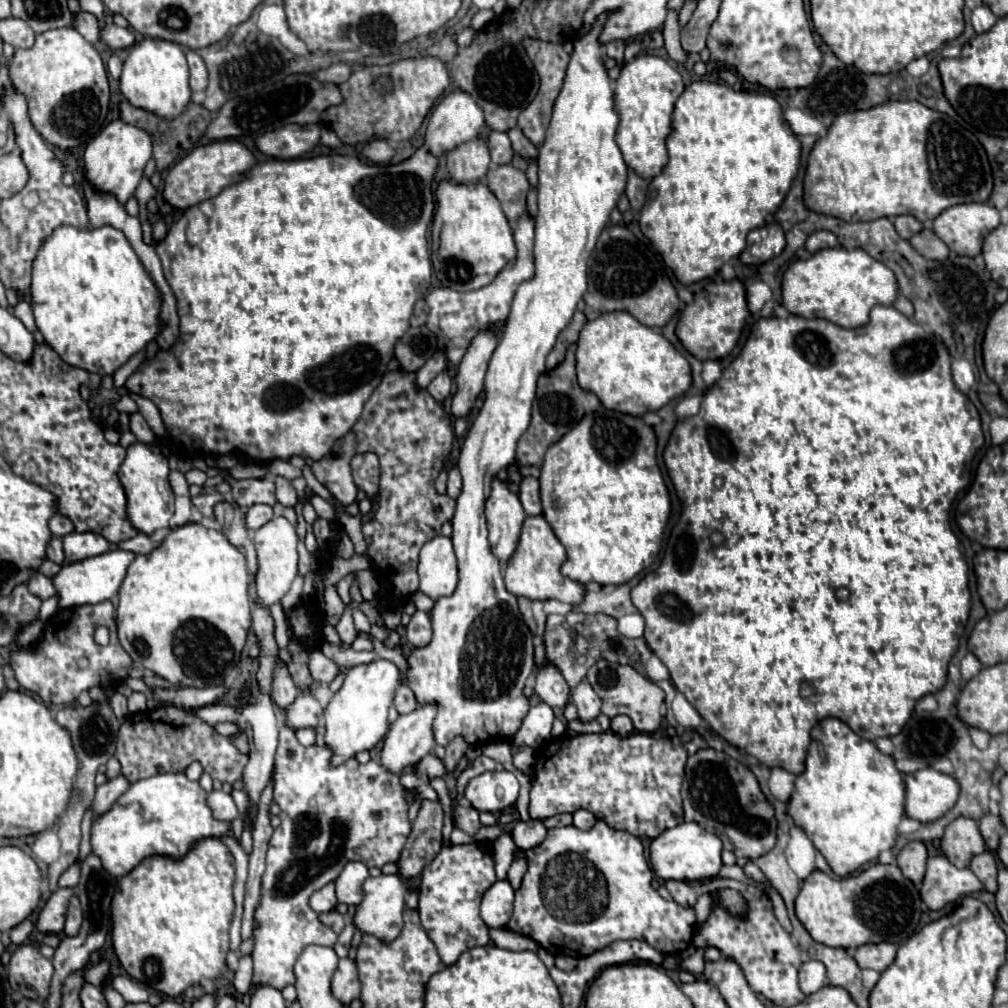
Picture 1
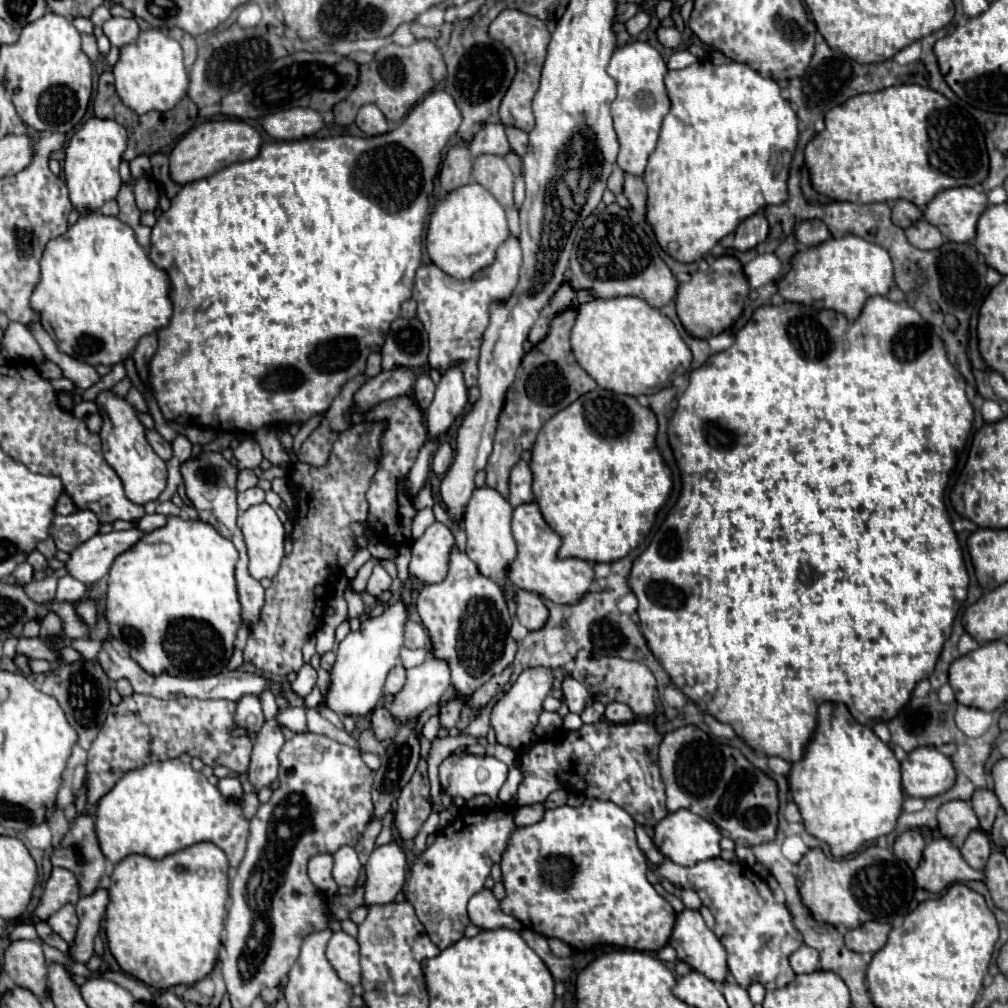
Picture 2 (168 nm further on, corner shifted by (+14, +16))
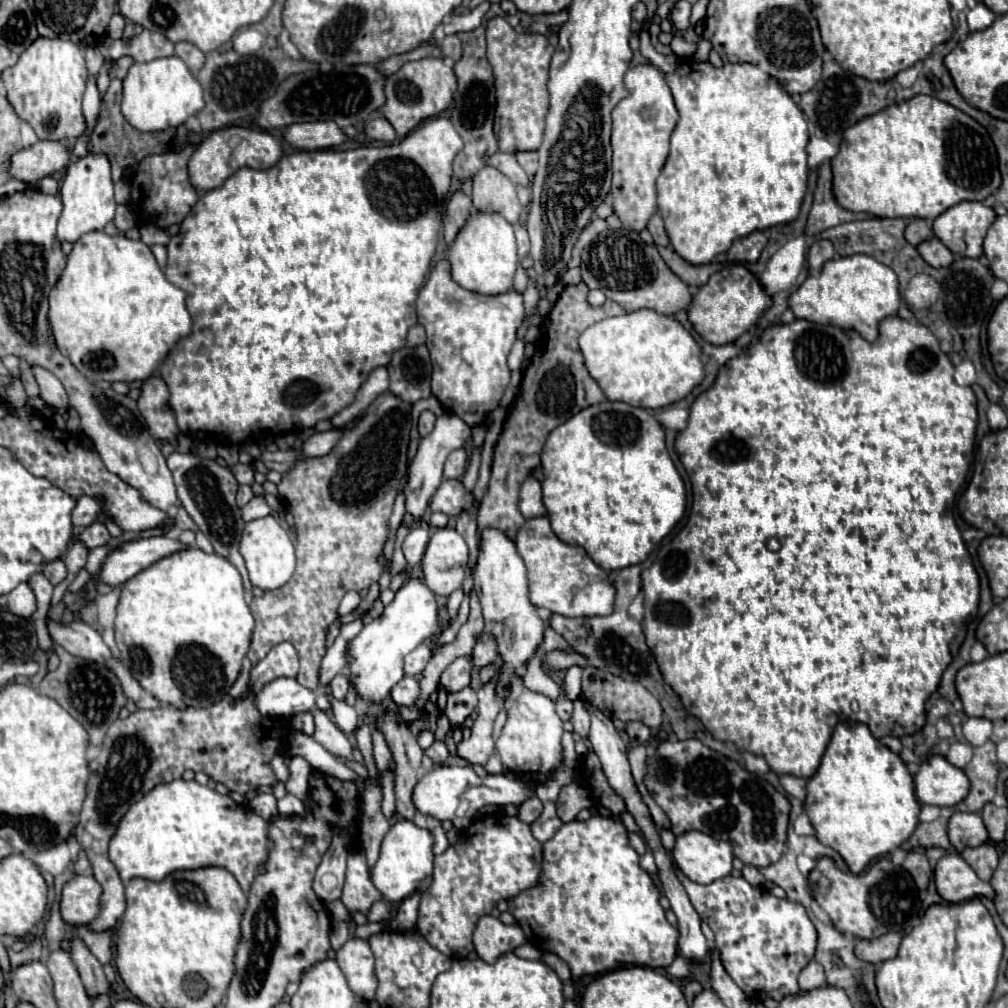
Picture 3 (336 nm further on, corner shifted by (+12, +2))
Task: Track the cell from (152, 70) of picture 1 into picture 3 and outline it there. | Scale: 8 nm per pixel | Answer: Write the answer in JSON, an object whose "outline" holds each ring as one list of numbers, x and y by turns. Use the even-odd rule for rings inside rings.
{"outline":[[179,56,157,58,151,62,135,62,123,80,121,112,131,126,141,132,167,130,183,124,203,108,203,90]]}

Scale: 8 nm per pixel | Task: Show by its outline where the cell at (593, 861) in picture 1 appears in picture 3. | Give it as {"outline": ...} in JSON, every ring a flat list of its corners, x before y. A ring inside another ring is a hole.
{"outline":[[595,806,589,810,589,820,565,822,555,836,543,844,541,878,535,886,509,898,509,912,525,932,529,944,563,958,577,978,605,974,629,964,667,968,677,956,675,946,679,932,667,922,665,910,659,906,659,888,639,866,639,854,629,842,625,824,611,816,603,816]]}

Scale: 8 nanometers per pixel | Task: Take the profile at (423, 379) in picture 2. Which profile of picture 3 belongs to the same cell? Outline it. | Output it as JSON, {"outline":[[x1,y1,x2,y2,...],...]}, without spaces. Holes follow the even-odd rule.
{"outline":[[429,410,421,412,421,416,419,416,419,434,421,434,421,438,427,436,433,430,433,426,435,426,435,414,429,412]]}

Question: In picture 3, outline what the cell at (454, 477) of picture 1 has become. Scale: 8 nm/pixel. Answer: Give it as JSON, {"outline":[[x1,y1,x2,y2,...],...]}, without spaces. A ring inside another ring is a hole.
{"outline":[[459,448,459,450,451,452,449,458,447,458,447,462,445,462,443,478,445,480,449,480,449,478,453,478,453,480,461,478,463,472,465,472,465,466,467,466,467,454,465,454,465,450]]}

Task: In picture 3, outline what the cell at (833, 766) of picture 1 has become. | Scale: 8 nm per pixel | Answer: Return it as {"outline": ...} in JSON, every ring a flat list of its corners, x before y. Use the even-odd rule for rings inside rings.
{"outline":[[839,722,833,730,831,742,821,758,821,766,807,780,807,798,803,802,803,810,815,828,815,836,821,844,837,850,851,872,859,874,867,868,871,860,881,854,899,848,915,830,919,802,913,794,913,776,909,774,903,760,893,754,885,744,875,740,865,724,857,722]]}

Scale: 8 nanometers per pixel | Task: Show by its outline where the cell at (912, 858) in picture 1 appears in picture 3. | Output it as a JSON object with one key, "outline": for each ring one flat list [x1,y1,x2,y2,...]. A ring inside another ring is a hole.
{"outline":[[911,850,903,862,903,868,913,876,915,884,919,886,919,890,925,890,929,886,931,880,931,866,927,862,927,856,923,852]]}

